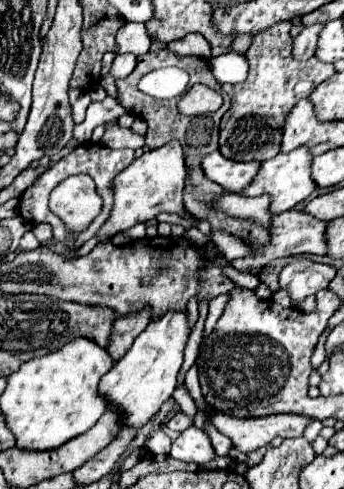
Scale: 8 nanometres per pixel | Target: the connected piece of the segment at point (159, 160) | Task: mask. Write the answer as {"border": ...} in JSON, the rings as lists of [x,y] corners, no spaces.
{"border":[[[169,142],[157,150],[145,152],[141,158],[133,160],[131,166],[127,166],[123,172],[115,176],[115,182],[111,184],[115,202],[113,210],[107,218],[107,222],[101,226],[97,238],[99,242],[111,240],[115,234],[125,232],[133,228],[135,224],[147,222],[155,218],[161,212],[173,212],[183,216],[187,210],[183,206],[183,184],[185,184],[185,160],[183,160],[183,148],[179,142]]]}

